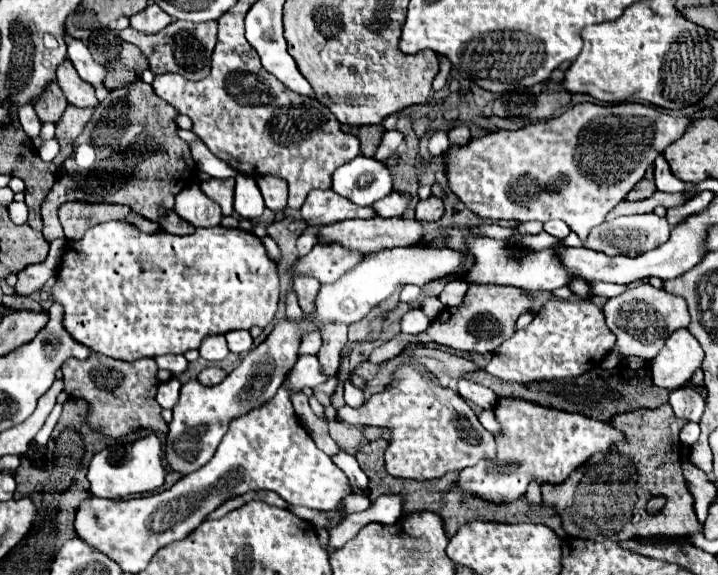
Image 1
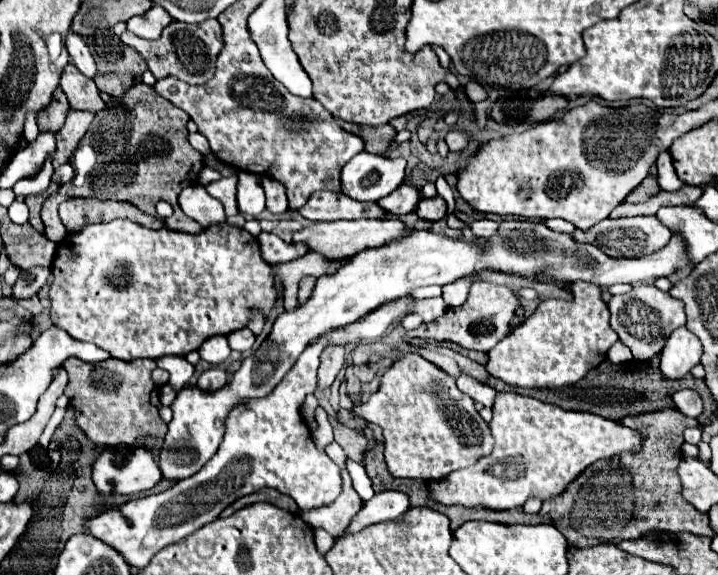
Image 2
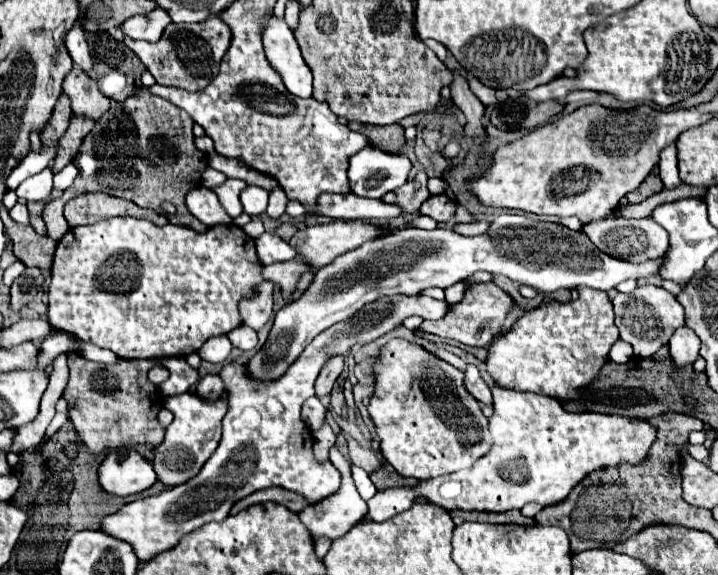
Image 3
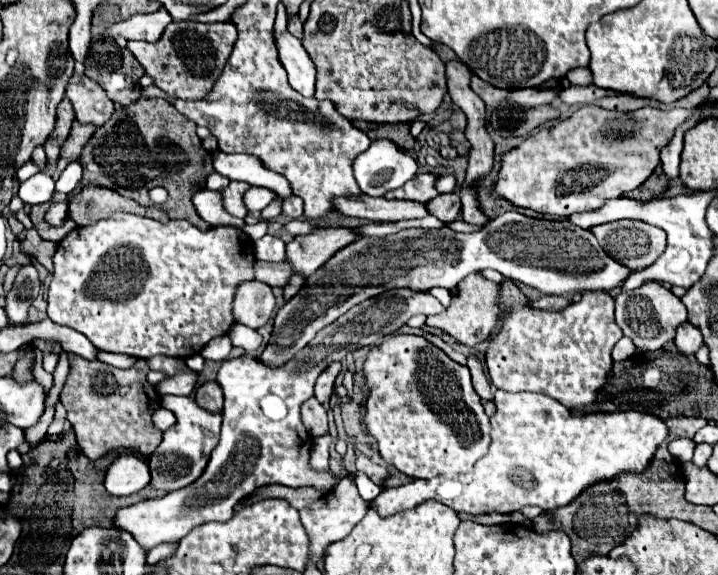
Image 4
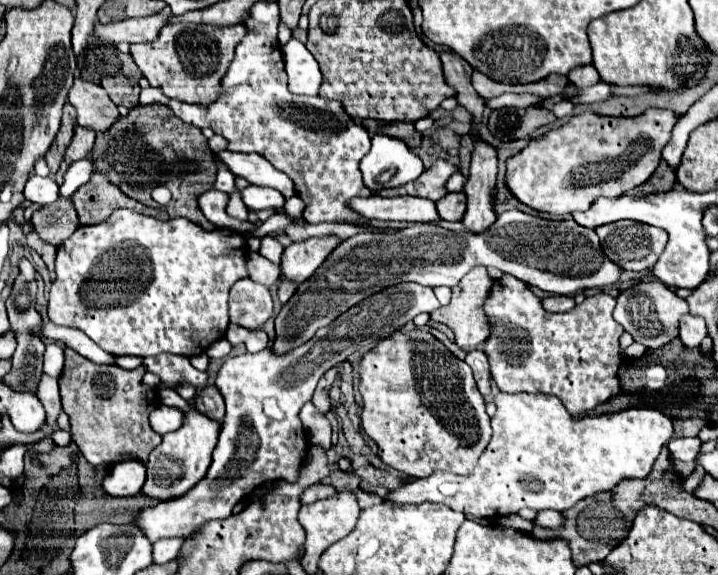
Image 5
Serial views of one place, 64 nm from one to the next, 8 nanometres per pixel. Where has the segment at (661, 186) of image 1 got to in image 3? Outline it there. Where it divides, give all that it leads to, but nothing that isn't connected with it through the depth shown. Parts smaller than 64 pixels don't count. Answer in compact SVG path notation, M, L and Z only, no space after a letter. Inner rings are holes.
M674 144L662 150L658 168L660 168L660 178L662 178L664 188L676 188L682 184L678 176L678 166L676 166L676 146Z

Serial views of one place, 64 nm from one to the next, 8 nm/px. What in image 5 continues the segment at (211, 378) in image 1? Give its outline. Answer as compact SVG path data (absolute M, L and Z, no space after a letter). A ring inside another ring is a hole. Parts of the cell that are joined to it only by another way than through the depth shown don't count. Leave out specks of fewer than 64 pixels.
M212 384L204 386L196 396L196 408L204 416L222 422L222 418L224 418L224 400L222 400L220 390L216 390L216 386L212 386Z

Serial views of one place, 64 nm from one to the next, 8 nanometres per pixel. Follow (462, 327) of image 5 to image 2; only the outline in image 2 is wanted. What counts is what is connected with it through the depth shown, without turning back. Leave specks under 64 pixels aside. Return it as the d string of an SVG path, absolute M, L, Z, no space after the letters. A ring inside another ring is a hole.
M476 280L470 286L470 294L462 306L448 308L444 312L444 316L440 316L438 320L422 324L418 330L408 332L403 341L409 342L413 338L430 338L436 342L454 342L454 344L468 348L468 350L488 352L502 338L508 336L510 322L512 322L518 308L520 308L520 298L514 296L514 292L510 288L500 286L500 284L492 284L492 282L484 282L484 280Z

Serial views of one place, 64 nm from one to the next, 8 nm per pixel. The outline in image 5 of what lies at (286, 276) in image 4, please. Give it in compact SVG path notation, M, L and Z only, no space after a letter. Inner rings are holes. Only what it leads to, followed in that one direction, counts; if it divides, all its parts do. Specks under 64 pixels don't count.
M258 252L248 254L248 272L250 272L252 280L256 280L256 282L260 282L264 286L272 286L272 284L278 284L282 280L280 266L268 262Z

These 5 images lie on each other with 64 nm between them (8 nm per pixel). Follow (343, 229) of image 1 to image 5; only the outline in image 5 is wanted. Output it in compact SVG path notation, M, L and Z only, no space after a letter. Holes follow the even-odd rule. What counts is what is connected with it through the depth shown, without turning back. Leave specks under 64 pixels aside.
M334 234L292 242L288 248L284 248L284 254L282 254L284 278L288 278L296 284L302 284L316 272L316 268L328 258L328 254L340 242L342 242L342 238L338 238Z

